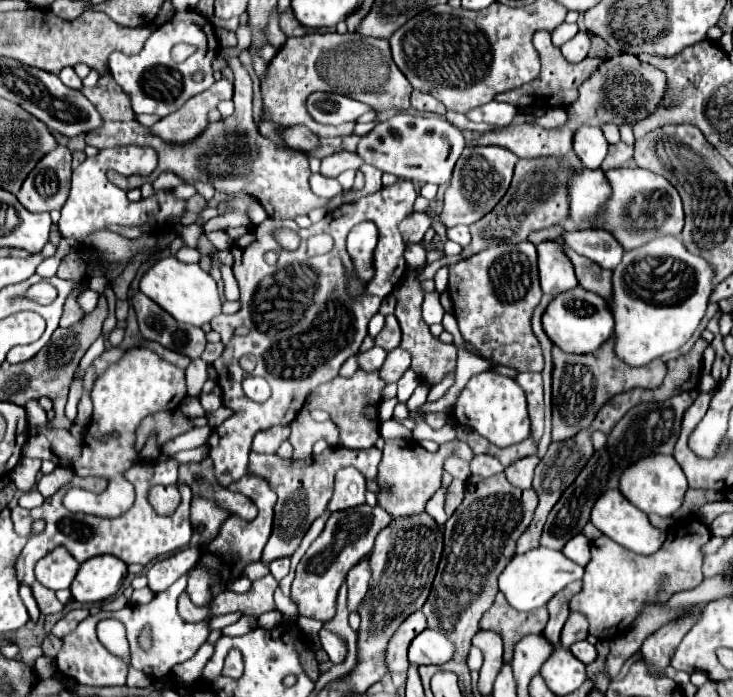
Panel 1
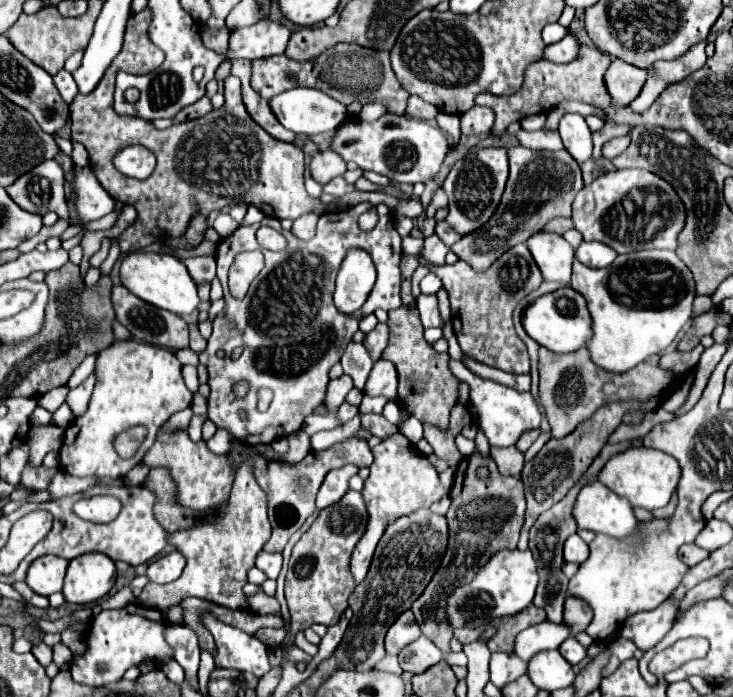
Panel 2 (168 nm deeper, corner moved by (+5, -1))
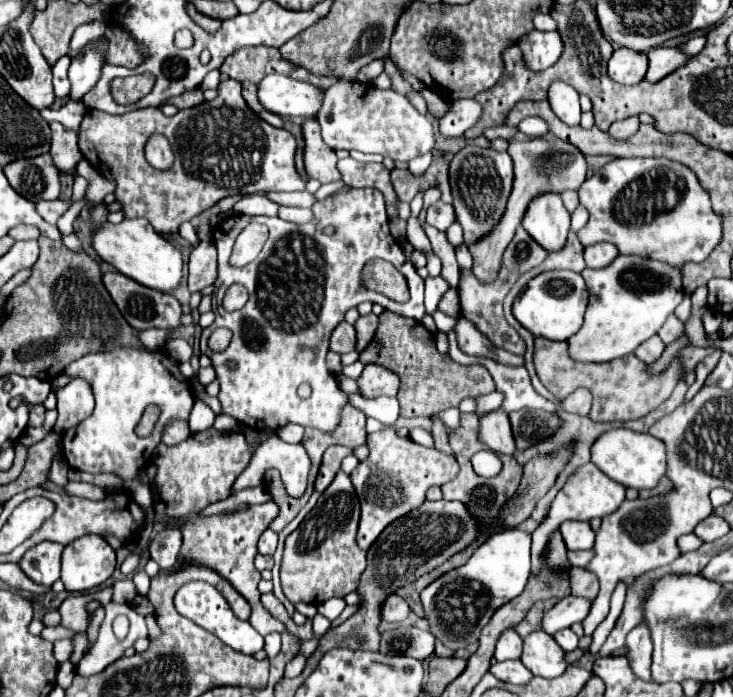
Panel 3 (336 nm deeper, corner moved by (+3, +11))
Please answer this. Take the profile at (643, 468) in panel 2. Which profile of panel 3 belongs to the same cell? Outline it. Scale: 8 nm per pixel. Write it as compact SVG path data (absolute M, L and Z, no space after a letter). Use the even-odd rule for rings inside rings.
M626 428L604 432L592 446L592 462L612 480L624 484L626 488L636 488L636 490L656 488L668 470L664 442L660 442L650 434L632 432Z

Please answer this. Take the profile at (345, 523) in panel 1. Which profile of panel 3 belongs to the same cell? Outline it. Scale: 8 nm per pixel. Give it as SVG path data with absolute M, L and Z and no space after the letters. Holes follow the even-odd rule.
M338 472L336 480L320 494L316 506L302 524L286 538L282 558L282 590L292 604L320 604L328 598L344 598L356 590L356 584L366 568L366 552L356 544L360 520L360 502L348 474Z

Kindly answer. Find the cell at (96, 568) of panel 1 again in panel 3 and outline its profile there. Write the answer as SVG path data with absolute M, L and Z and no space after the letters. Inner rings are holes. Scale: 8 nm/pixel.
M82 536L62 554L62 582L70 592L86 592L106 582L116 568L116 554L102 536Z

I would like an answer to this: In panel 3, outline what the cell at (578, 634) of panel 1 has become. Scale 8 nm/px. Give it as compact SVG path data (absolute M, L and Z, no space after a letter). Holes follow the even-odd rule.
M572 568L570 570L570 594L586 598L586 600L594 600L598 594L598 580L592 576L592 572L586 572L584 568Z

